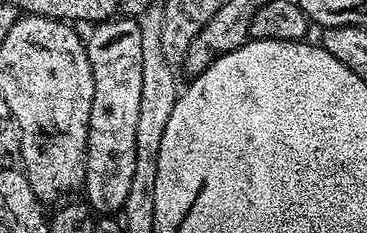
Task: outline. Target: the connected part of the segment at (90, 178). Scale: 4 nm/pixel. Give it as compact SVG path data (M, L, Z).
M133 16L109 18L96 23L90 30L93 31L87 34L85 47L91 60L91 76L95 76L95 100L91 100L91 120L87 132L83 198L94 215L113 216L124 211L127 191L135 173L135 131L139 121L139 99L143 92L143 32L140 21Z

